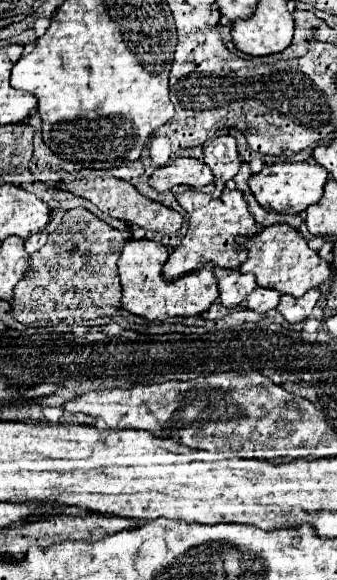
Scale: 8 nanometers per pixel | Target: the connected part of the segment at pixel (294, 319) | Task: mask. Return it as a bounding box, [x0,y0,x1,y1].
[276,289,320,323]

